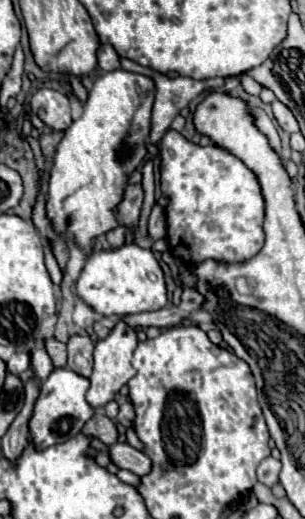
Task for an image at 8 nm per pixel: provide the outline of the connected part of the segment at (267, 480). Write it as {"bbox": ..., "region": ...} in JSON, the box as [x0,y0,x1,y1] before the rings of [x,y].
{"bbox":[257,456,281,486],"region":[[[269,456],[259,464],[257,480],[263,482],[265,486],[273,486],[273,484],[279,482],[279,472],[281,472],[281,462],[275,460],[273,456]]]}

